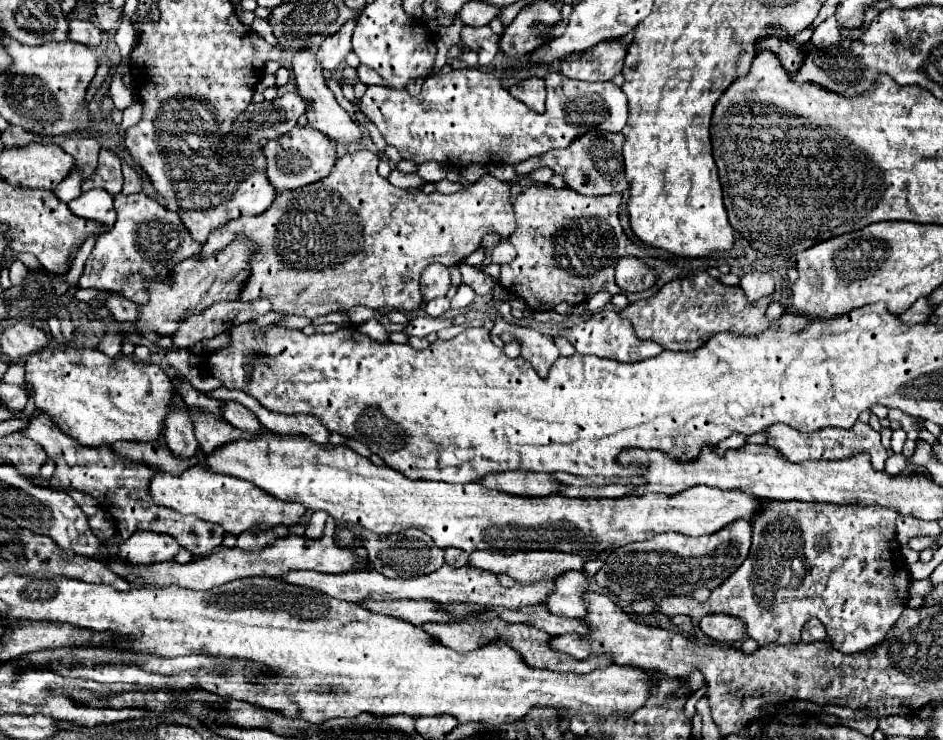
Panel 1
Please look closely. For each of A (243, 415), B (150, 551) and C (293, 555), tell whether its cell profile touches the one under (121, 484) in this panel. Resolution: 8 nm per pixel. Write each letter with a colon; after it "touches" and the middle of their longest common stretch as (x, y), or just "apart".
A: apart
B: touches (159, 533)
C: touches (207, 554)

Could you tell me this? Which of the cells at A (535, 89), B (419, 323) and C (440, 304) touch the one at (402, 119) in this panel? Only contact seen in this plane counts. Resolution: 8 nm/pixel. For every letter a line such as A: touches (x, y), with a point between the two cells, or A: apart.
A: touches (528, 106)
B: apart
C: apart

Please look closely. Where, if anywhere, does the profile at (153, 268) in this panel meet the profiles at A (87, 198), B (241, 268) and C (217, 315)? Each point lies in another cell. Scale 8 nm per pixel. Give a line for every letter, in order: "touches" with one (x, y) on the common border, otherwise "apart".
A: touches (115, 211)
B: touches (162, 280)
C: apart

